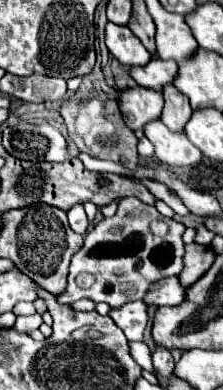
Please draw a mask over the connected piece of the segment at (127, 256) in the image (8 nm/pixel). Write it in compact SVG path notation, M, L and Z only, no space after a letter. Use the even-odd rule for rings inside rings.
M136 197L120 199L118 211L110 219L102 219L86 237L82 249L72 257L68 285L58 295L60 303L74 303L82 297L94 303L108 303L110 307L120 307L122 303L138 301L146 295L150 283L156 283L162 277L178 275L182 271L184 243L182 233L184 225L172 218L164 217L156 207L140 203ZM164 219L170 227L166 237L154 237L148 229L150 221Z

